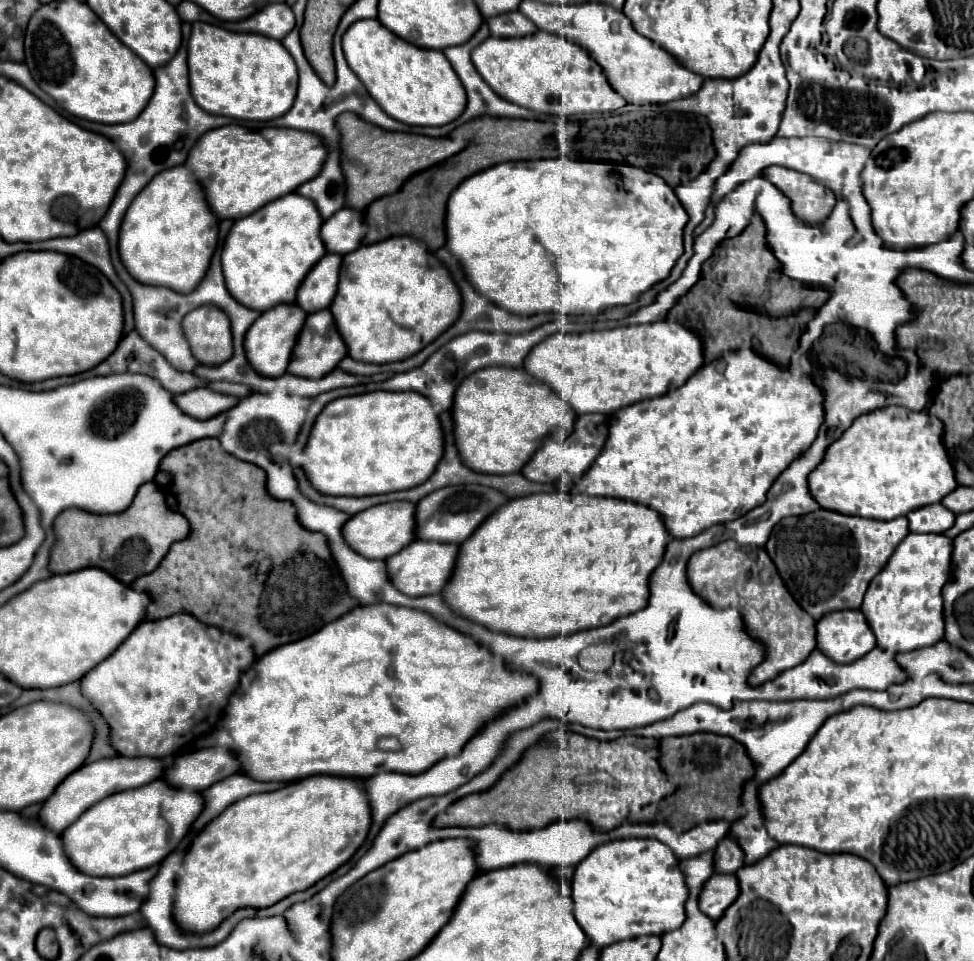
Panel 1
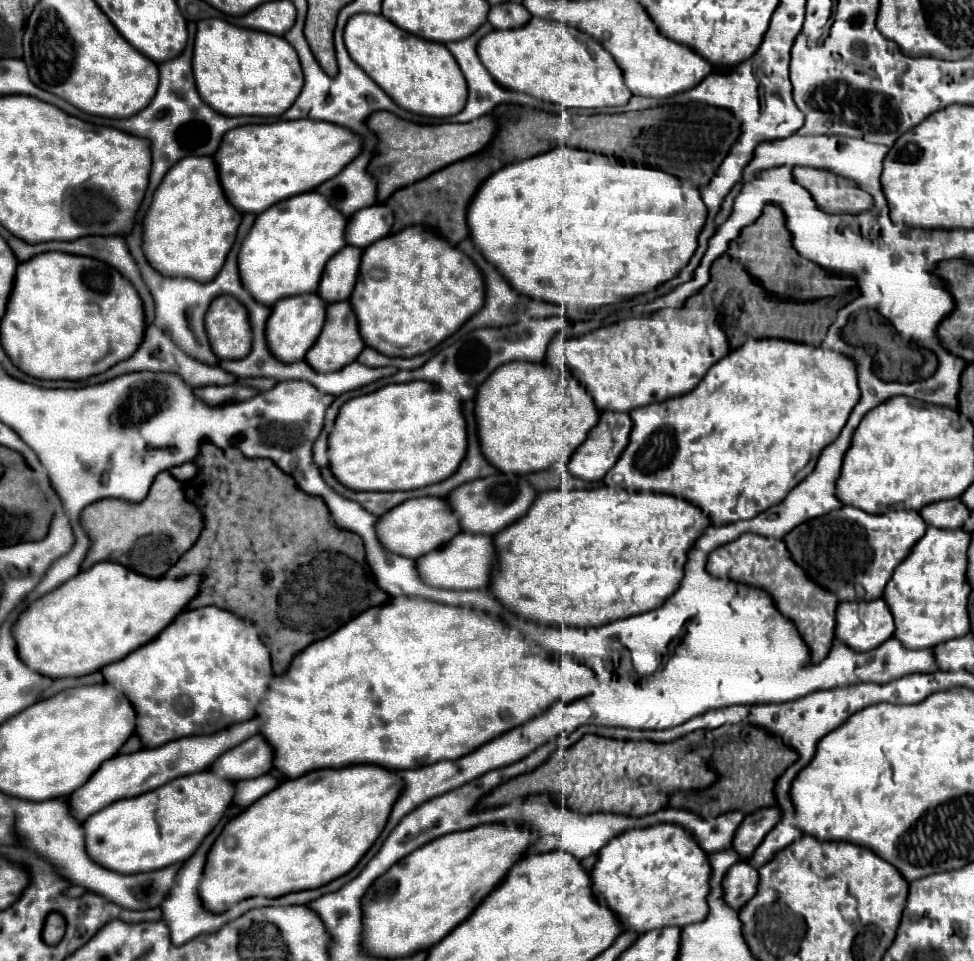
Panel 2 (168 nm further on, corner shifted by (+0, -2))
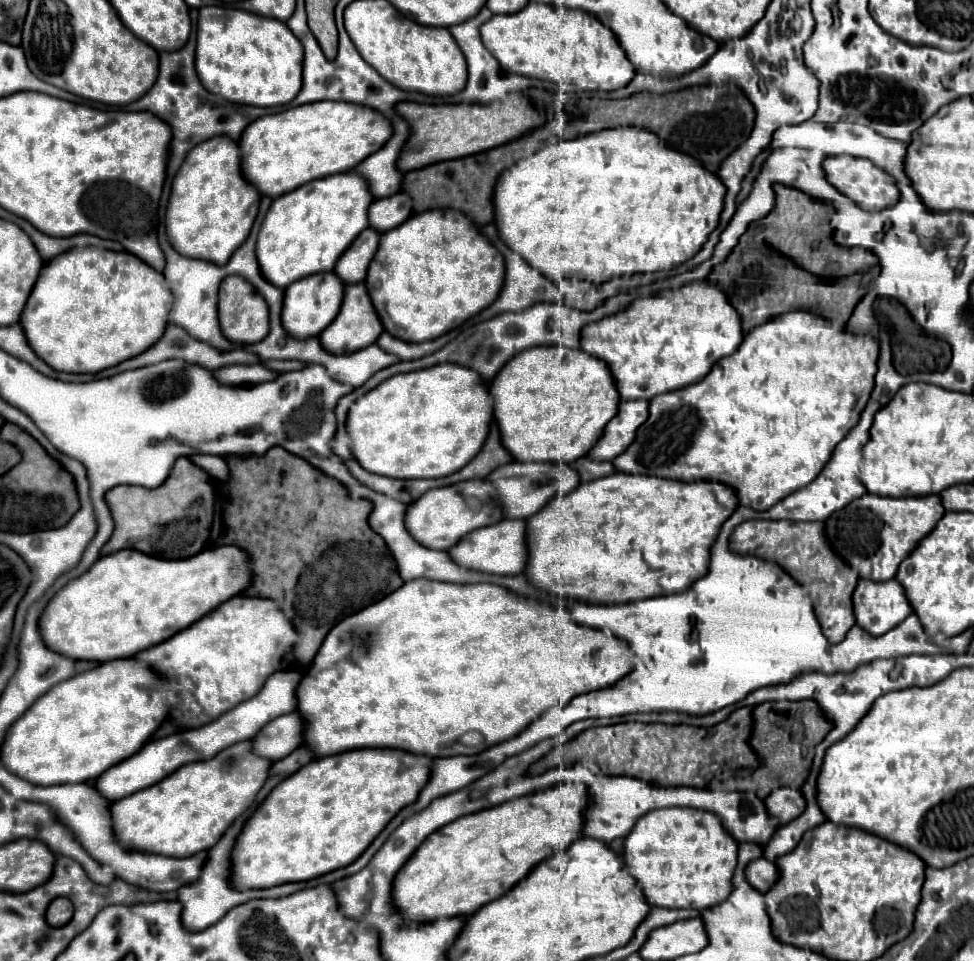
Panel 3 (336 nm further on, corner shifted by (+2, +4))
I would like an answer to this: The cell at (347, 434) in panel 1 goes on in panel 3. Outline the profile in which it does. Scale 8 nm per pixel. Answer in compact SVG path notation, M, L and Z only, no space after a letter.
M454 364L400 374L360 396L348 410L346 436L352 456L370 474L386 478L442 478L478 454L492 420L486 384L474 370Z

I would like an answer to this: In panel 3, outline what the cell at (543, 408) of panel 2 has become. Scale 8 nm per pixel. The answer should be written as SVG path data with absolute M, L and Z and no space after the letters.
M536 346L516 354L490 384L500 444L518 462L570 464L588 454L618 410L618 390L602 360L564 346Z

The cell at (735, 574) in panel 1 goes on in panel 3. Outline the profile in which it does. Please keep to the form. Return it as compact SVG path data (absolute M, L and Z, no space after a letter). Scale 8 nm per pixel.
M748 520L736 526L730 536L730 550L738 554L738 546L756 546L752 554L764 562L780 566L790 574L798 584L808 592L808 598L814 604L816 620L820 622L822 634L830 644L844 640L846 632L854 626L852 612L852 592L858 582L858 576L850 566L838 562L826 542L822 542L822 522L790 522L790 520Z

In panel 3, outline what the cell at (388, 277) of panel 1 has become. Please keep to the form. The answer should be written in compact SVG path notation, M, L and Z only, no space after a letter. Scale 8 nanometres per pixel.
M428 210L410 216L394 230L380 234L380 248L368 266L364 284L372 306L376 308L378 318L390 336L404 342L428 342L454 330L464 320L490 306L502 288L502 280L502 256L482 234L474 230L470 220L462 218L462 214L454 210Z

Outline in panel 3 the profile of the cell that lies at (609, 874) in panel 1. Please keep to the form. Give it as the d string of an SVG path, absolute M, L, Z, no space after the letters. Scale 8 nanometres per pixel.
M664 808L644 814L634 824L622 844L622 862L650 906L706 910L728 898L736 850L738 842L722 828L718 816L694 808Z

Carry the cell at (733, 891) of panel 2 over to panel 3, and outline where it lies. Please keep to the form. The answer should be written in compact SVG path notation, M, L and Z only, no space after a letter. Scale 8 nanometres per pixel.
M758 858L748 862L748 866L744 868L744 874L746 874L746 882L754 890L766 892L776 880L776 866L764 858Z

